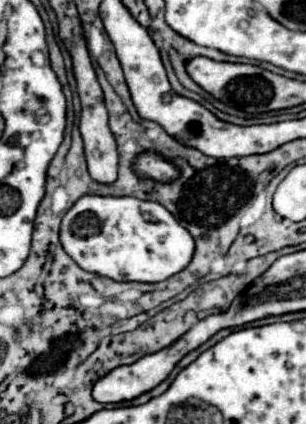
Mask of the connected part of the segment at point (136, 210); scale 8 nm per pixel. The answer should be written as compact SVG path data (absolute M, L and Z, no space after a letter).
M81 196L63 216L61 244L83 270L119 282L163 282L169 276L181 272L191 262L195 252L193 236L175 220L167 208L163 208L159 202L145 202L131 196Z

